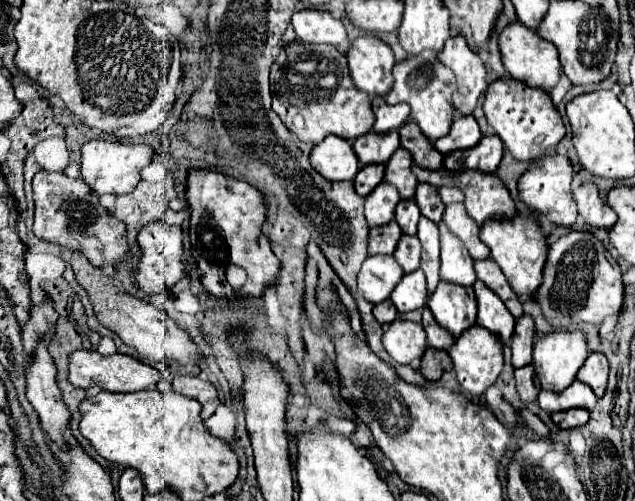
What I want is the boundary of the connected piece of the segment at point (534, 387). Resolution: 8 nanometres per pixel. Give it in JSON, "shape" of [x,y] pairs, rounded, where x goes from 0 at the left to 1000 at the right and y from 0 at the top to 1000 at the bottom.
{"shape":[[[838,731],[816,735],[809,743],[809,750],[813,750],[813,782],[816,782],[819,798],[825,806],[841,802],[844,790],[847,790],[847,782],[850,782],[850,766],[847,766],[847,758],[841,750],[841,735]]]}

